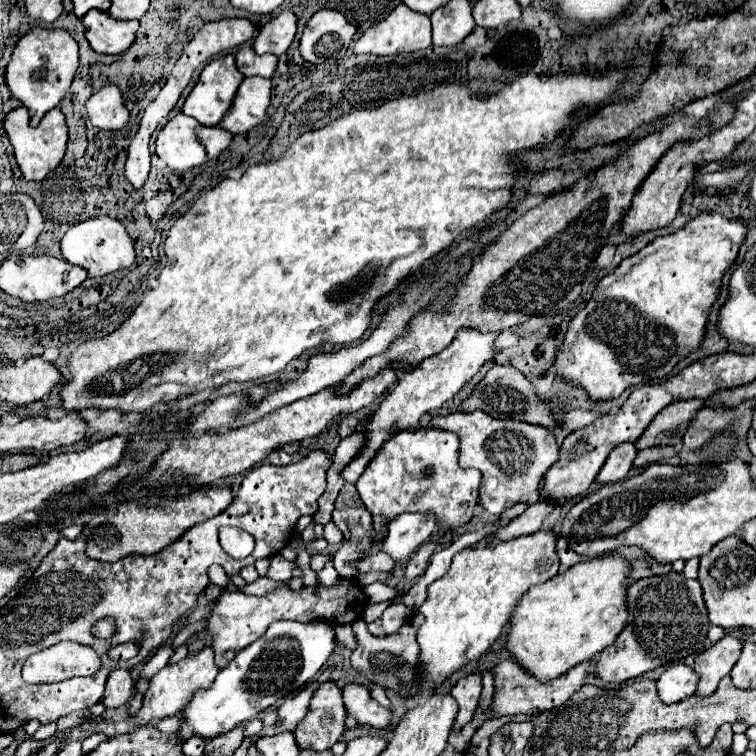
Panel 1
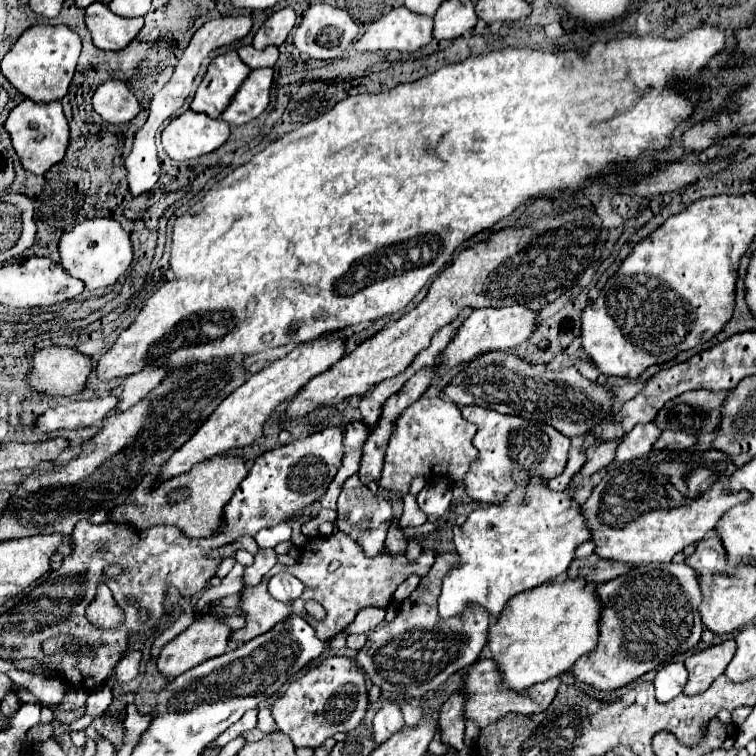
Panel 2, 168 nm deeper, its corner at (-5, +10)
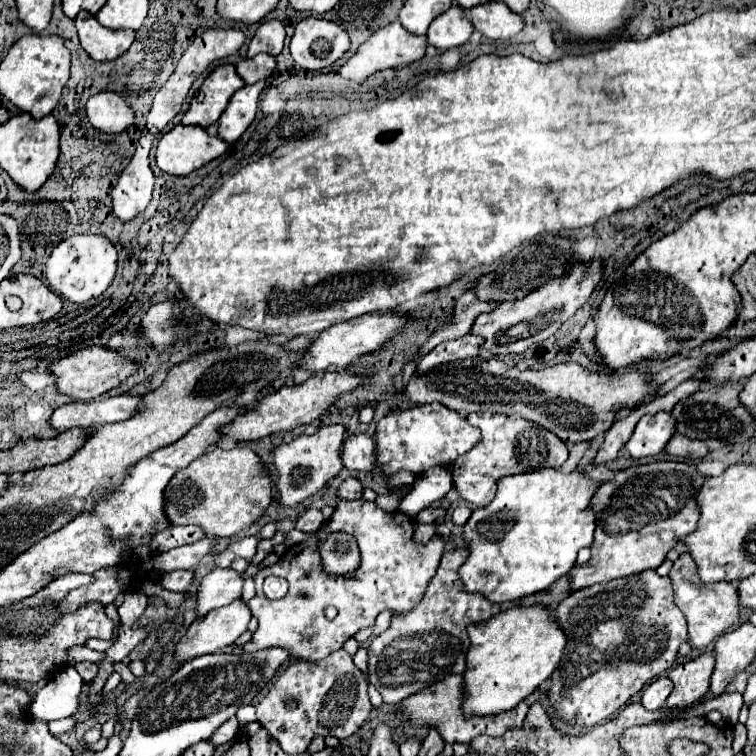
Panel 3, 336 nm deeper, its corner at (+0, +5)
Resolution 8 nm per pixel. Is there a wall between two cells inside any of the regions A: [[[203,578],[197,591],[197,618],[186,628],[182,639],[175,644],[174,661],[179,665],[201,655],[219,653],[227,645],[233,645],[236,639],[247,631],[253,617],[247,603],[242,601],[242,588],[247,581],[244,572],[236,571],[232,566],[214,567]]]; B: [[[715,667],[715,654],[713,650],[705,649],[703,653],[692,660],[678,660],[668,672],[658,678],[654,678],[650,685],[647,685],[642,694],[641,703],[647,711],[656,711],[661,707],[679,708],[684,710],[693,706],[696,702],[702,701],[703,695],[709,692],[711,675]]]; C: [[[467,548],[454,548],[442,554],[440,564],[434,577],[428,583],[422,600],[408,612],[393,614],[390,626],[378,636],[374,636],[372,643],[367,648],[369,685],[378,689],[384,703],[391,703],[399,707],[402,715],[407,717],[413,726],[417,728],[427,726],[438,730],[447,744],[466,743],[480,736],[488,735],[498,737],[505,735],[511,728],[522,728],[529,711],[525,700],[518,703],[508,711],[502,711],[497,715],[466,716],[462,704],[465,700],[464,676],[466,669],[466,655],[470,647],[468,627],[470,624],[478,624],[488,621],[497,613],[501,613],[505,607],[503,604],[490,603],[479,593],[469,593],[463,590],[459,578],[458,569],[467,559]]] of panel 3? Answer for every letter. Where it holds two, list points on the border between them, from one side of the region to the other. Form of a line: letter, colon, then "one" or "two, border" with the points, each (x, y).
A: two, border (241, 598), (212, 608), (204, 614), (197, 616)
B: two, border (664, 674), (673, 684), (673, 688), (665, 700), (665, 705)
C: two, border (462, 674), (448, 674), (430, 686), (426, 686), (405, 698), (398, 706)

